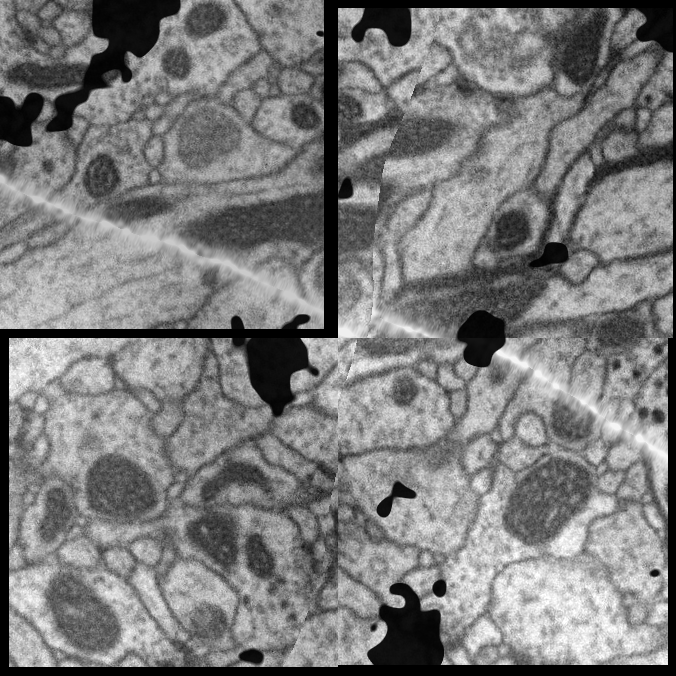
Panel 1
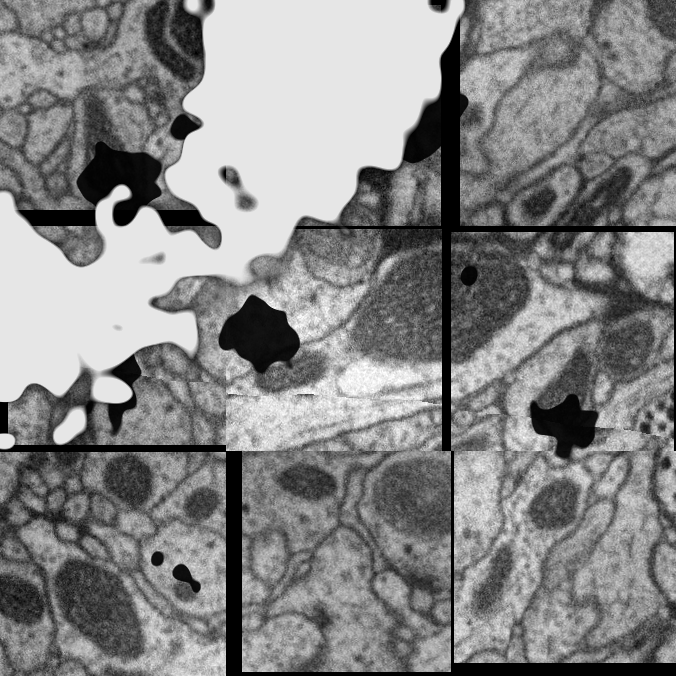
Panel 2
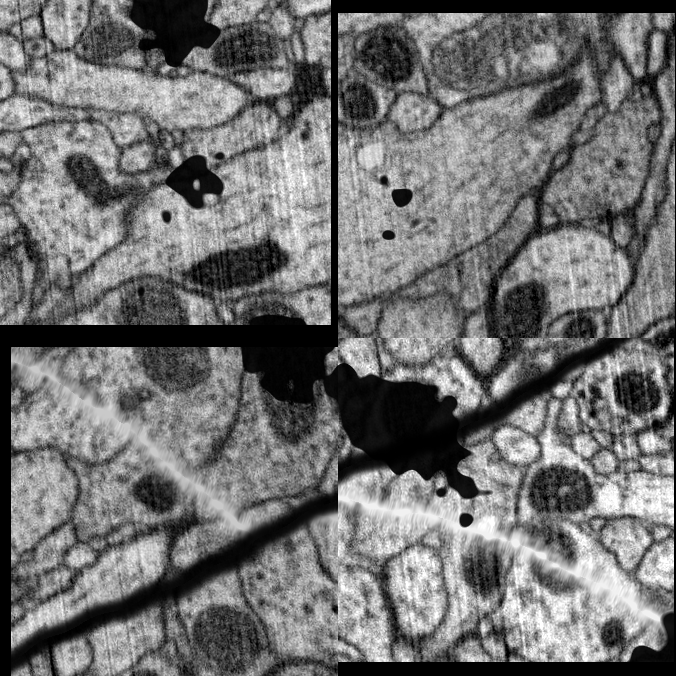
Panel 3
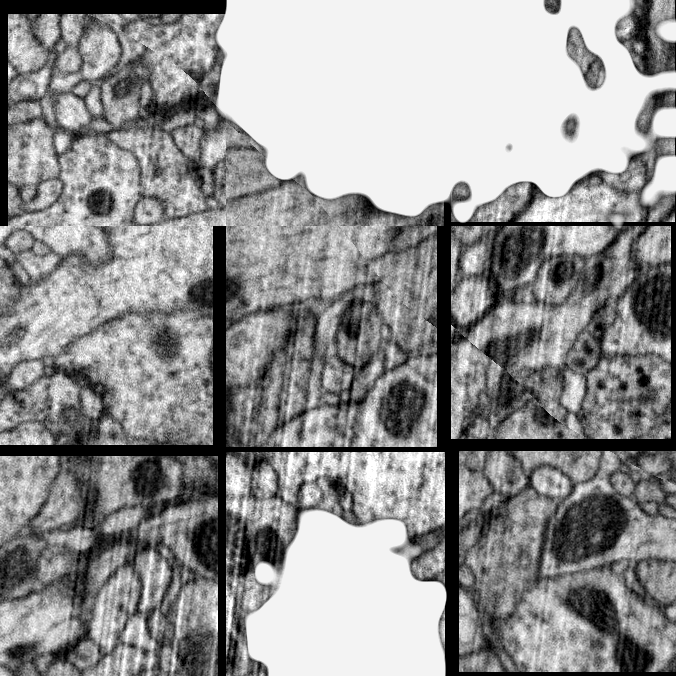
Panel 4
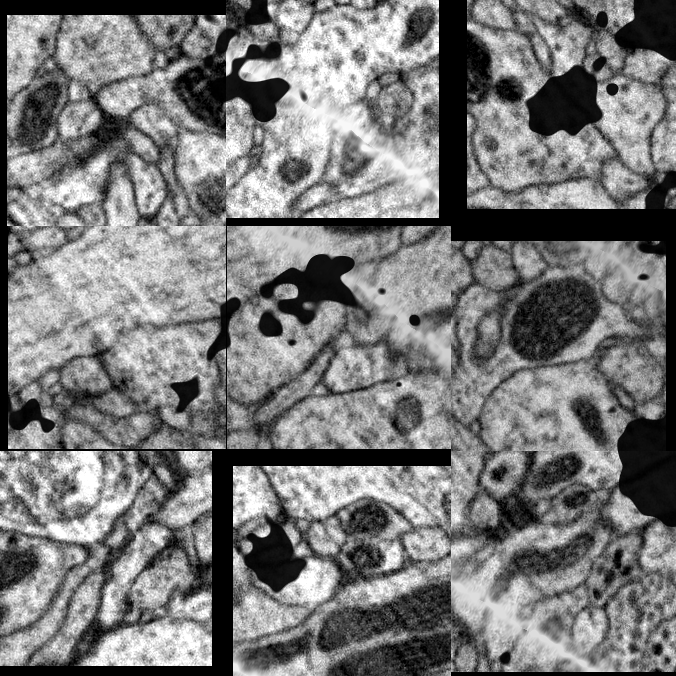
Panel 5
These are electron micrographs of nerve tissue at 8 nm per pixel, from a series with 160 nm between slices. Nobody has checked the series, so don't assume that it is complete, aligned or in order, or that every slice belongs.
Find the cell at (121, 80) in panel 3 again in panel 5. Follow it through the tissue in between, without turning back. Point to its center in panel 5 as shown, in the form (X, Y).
(312, 581)

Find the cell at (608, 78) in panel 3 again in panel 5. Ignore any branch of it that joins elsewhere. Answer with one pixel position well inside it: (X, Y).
(145, 544)

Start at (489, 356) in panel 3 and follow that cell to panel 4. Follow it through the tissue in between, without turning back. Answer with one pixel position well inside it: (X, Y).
(470, 299)

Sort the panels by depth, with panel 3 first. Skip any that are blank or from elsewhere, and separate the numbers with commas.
3, 4, 5, 1, 2

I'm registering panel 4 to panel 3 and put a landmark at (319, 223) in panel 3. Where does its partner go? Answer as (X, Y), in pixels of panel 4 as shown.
(328, 236)

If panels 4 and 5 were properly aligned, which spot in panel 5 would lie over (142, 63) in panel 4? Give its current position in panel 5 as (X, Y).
(329, 28)

